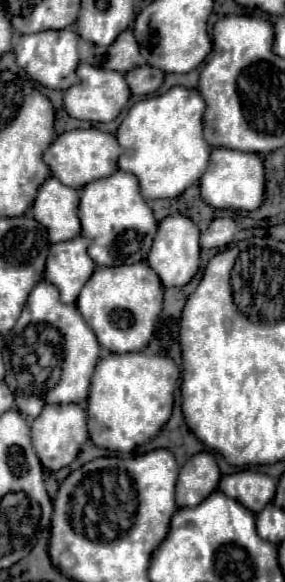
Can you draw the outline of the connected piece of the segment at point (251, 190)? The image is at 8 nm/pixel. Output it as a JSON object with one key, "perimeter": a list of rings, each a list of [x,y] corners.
{"perimeter":[[[212,149],[210,163],[200,177],[202,199],[216,209],[254,211],[264,201],[264,163],[258,153],[244,153],[232,149]]]}

